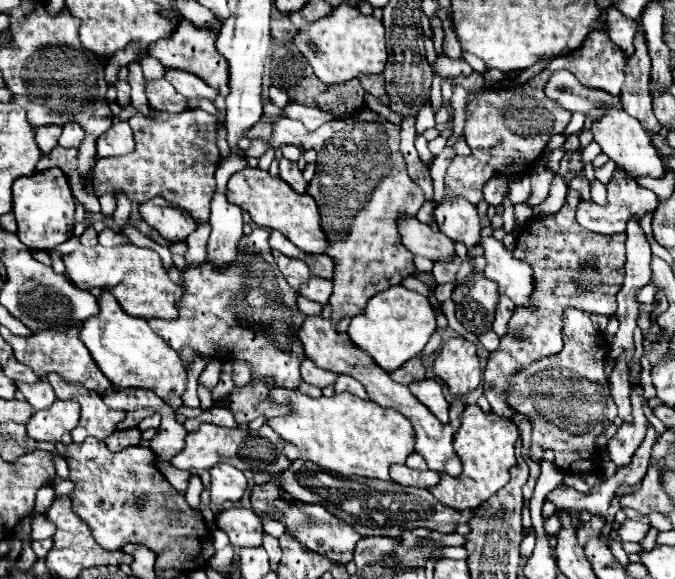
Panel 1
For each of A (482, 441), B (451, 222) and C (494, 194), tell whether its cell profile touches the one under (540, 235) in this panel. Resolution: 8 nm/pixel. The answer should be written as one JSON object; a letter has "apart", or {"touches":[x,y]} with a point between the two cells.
{"A":{"touches":[501,415]},"B":"apart","C":"apart"}

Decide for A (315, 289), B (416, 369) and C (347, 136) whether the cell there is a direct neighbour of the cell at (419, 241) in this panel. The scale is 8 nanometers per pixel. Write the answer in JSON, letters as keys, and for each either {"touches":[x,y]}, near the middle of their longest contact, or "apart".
{"A":"apart","B":"apart","C":{"touches":[400,235]}}

